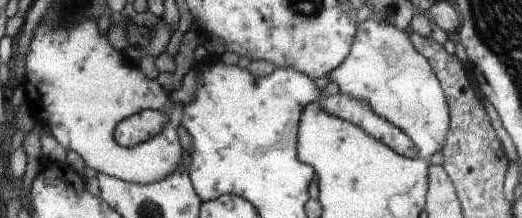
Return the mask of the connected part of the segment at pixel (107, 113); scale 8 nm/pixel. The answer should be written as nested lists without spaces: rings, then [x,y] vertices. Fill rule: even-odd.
[[[84,21],[78,25],[72,25],[70,31],[52,31],[46,23],[42,23],[36,29],[31,43],[26,49],[25,75],[22,81],[25,97],[33,116],[46,127],[47,132],[56,138],[56,141],[66,150],[76,151],[84,161],[86,167],[92,167],[94,171],[127,181],[136,185],[150,185],[166,175],[170,175],[176,167],[180,167],[183,161],[184,149],[180,145],[178,128],[182,126],[182,105],[176,105],[164,97],[164,91],[156,81],[150,81],[146,75],[142,75],[136,67],[128,67],[118,51],[110,47],[106,37],[100,37],[97,22]],[[152,109],[162,111],[168,115],[168,123],[160,131],[160,135],[147,138],[144,143],[134,147],[122,147],[113,138],[116,124],[128,116],[139,111]]]

